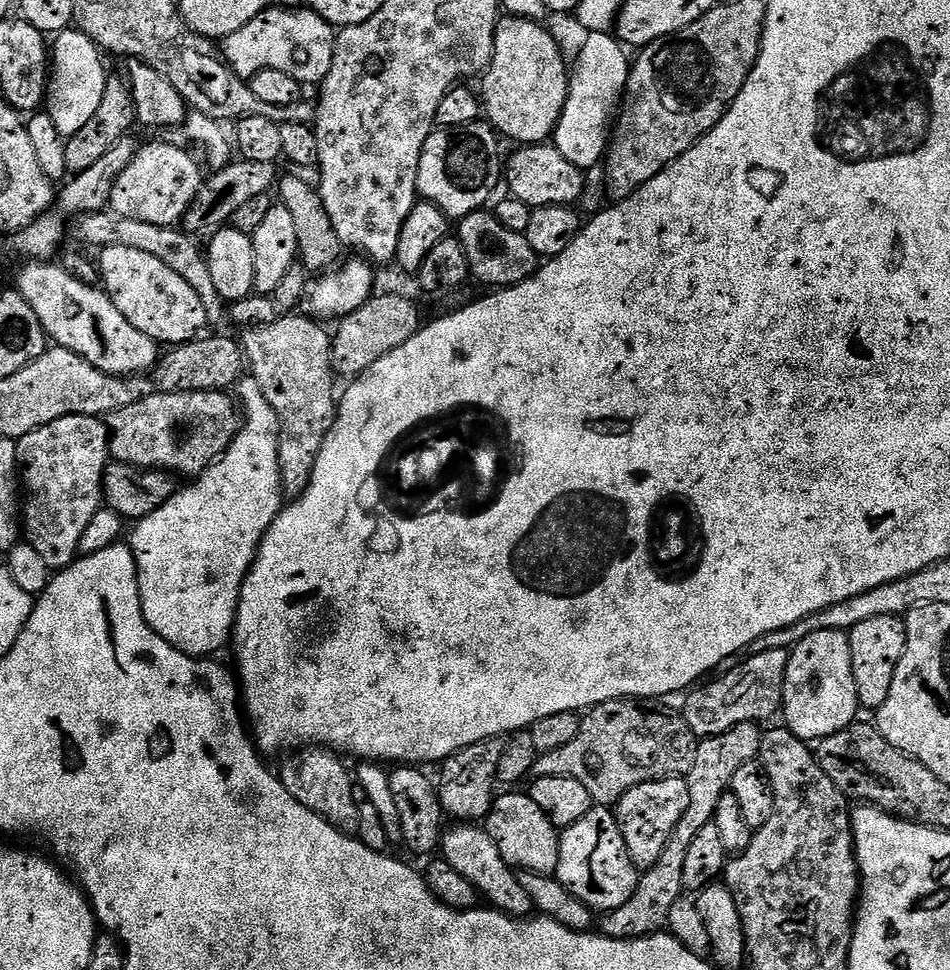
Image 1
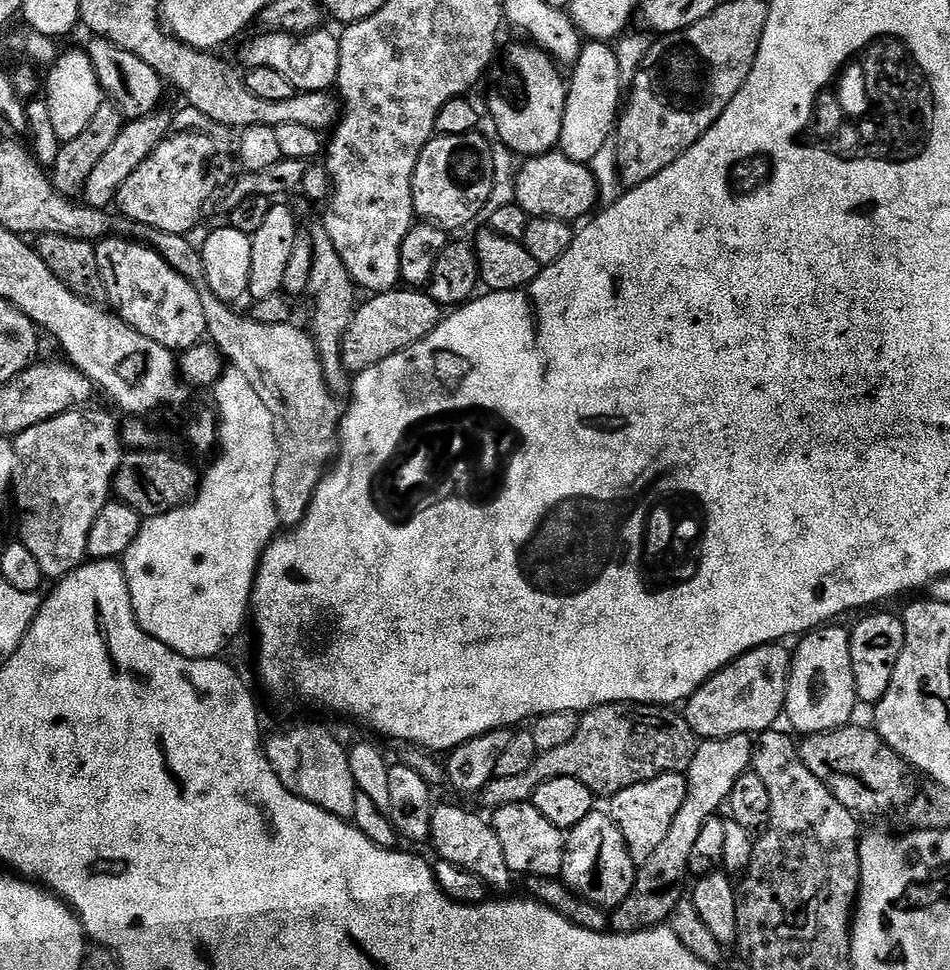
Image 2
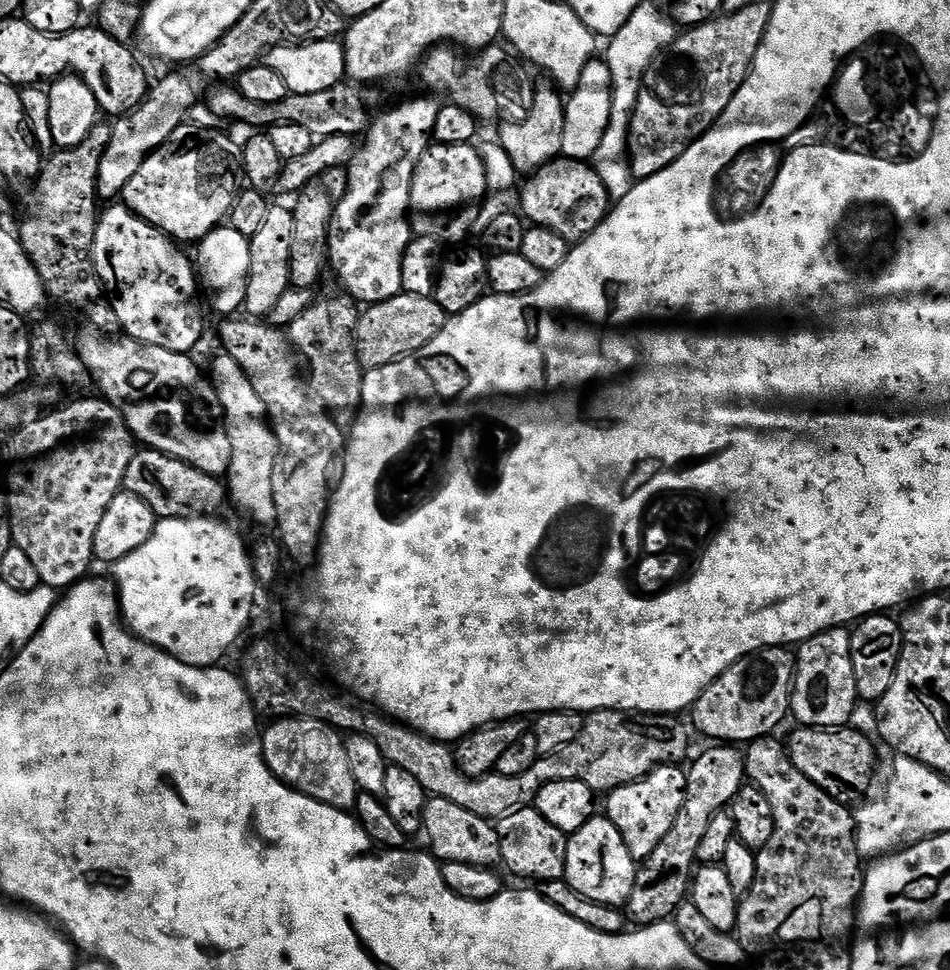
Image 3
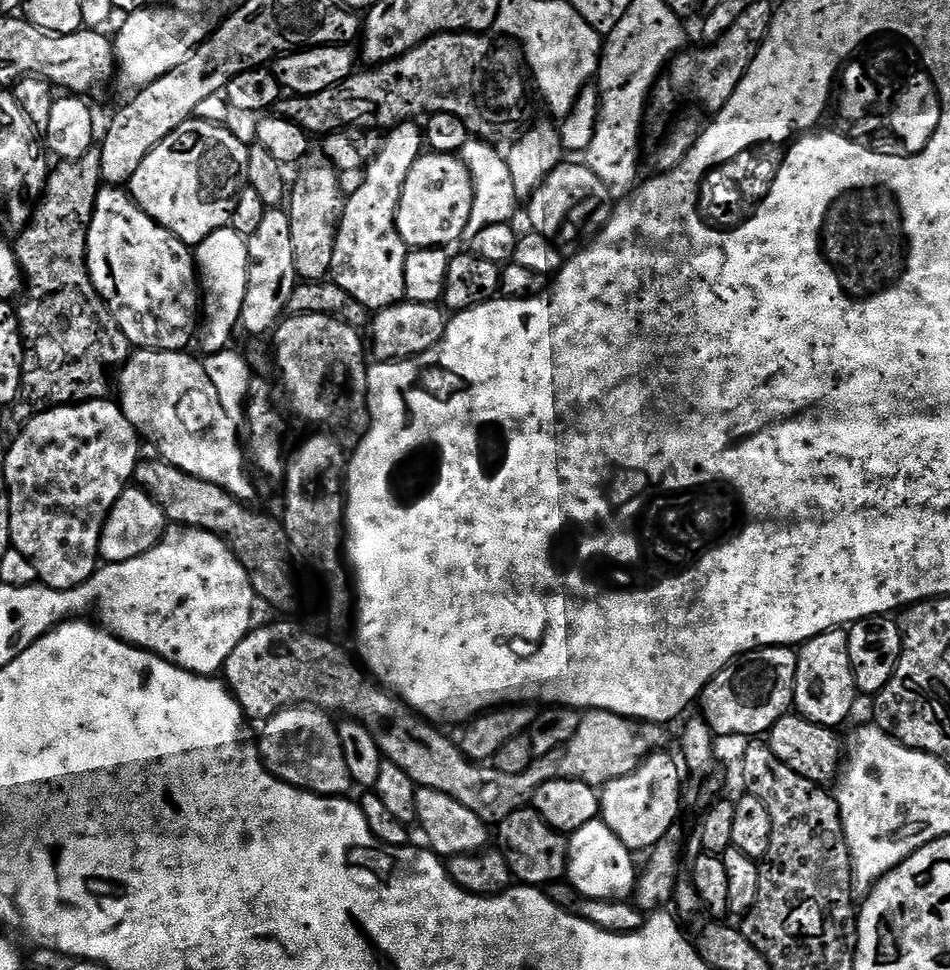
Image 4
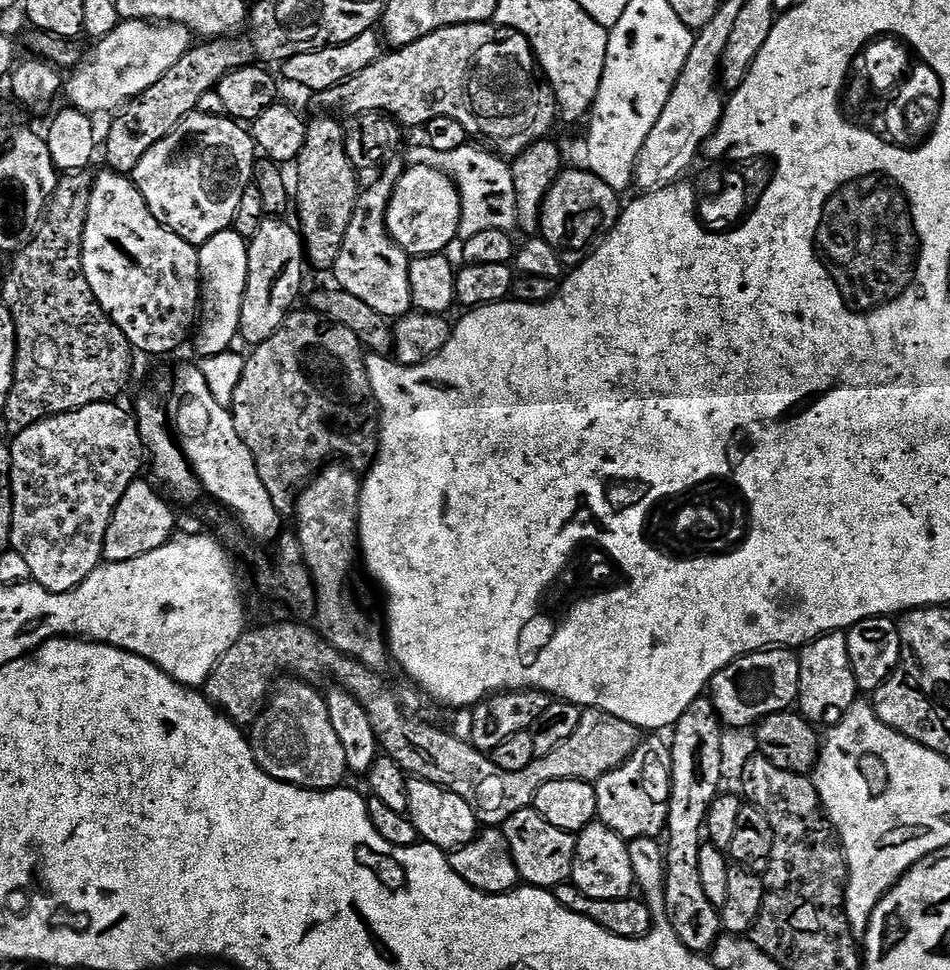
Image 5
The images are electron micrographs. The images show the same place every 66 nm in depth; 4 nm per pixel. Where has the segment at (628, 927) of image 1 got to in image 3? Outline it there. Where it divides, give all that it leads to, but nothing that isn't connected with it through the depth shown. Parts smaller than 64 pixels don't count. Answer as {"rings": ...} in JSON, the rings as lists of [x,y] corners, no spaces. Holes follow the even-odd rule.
{"rings":[[[728,742],[708,746],[704,753],[687,765],[688,781],[684,791],[684,805],[674,818],[674,826],[666,833],[666,838],[658,842],[650,858],[639,861],[634,878],[634,890],[626,905],[626,916],[633,925],[647,926],[662,924],[675,917],[678,906],[685,903],[690,896],[690,885],[697,867],[698,846],[710,826],[714,814],[725,811],[731,805],[738,790],[746,783],[744,770],[744,752]]]}

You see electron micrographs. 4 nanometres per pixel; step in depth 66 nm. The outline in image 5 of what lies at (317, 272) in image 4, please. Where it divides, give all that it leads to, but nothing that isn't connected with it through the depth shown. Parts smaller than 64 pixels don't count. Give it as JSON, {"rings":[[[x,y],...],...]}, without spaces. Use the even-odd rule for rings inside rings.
{"rings":[[[320,114],[317,120],[308,120],[306,146],[294,161],[294,216],[300,219],[298,231],[304,243],[304,254],[309,265],[316,268],[335,269],[338,254],[342,254],[346,242],[346,230],[350,218],[354,218],[356,203],[362,184],[356,181],[358,169],[353,166],[344,149],[345,125],[328,114]]]}

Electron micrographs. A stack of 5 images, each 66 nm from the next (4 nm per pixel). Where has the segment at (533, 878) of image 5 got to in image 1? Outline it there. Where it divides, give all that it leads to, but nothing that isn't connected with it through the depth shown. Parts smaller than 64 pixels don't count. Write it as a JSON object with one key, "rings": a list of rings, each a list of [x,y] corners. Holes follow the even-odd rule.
{"rings":[[[504,790],[493,799],[492,808],[486,817],[490,838],[498,845],[498,854],[517,872],[533,872],[543,876],[555,876],[560,853],[560,832],[527,791]]]}

